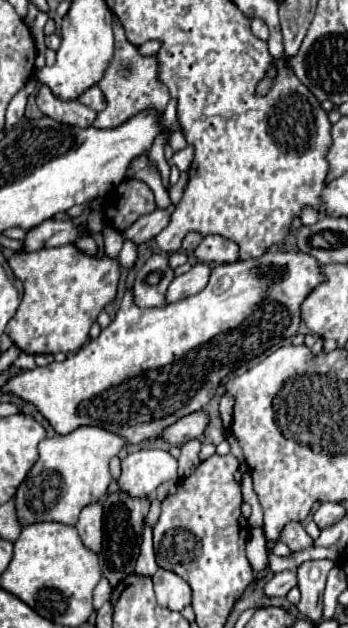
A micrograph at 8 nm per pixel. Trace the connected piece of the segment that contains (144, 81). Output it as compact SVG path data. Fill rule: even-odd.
M113 16L113 34L115 34L115 52L109 62L109 66L103 72L103 78L97 82L101 88L107 108L97 114L95 118L95 128L115 128L129 120L131 116L139 114L145 108L155 108L157 112L163 112L167 102L171 100L167 86L157 78L157 60L155 56L141 56L137 46L133 46L123 32L123 26L119 20Z

